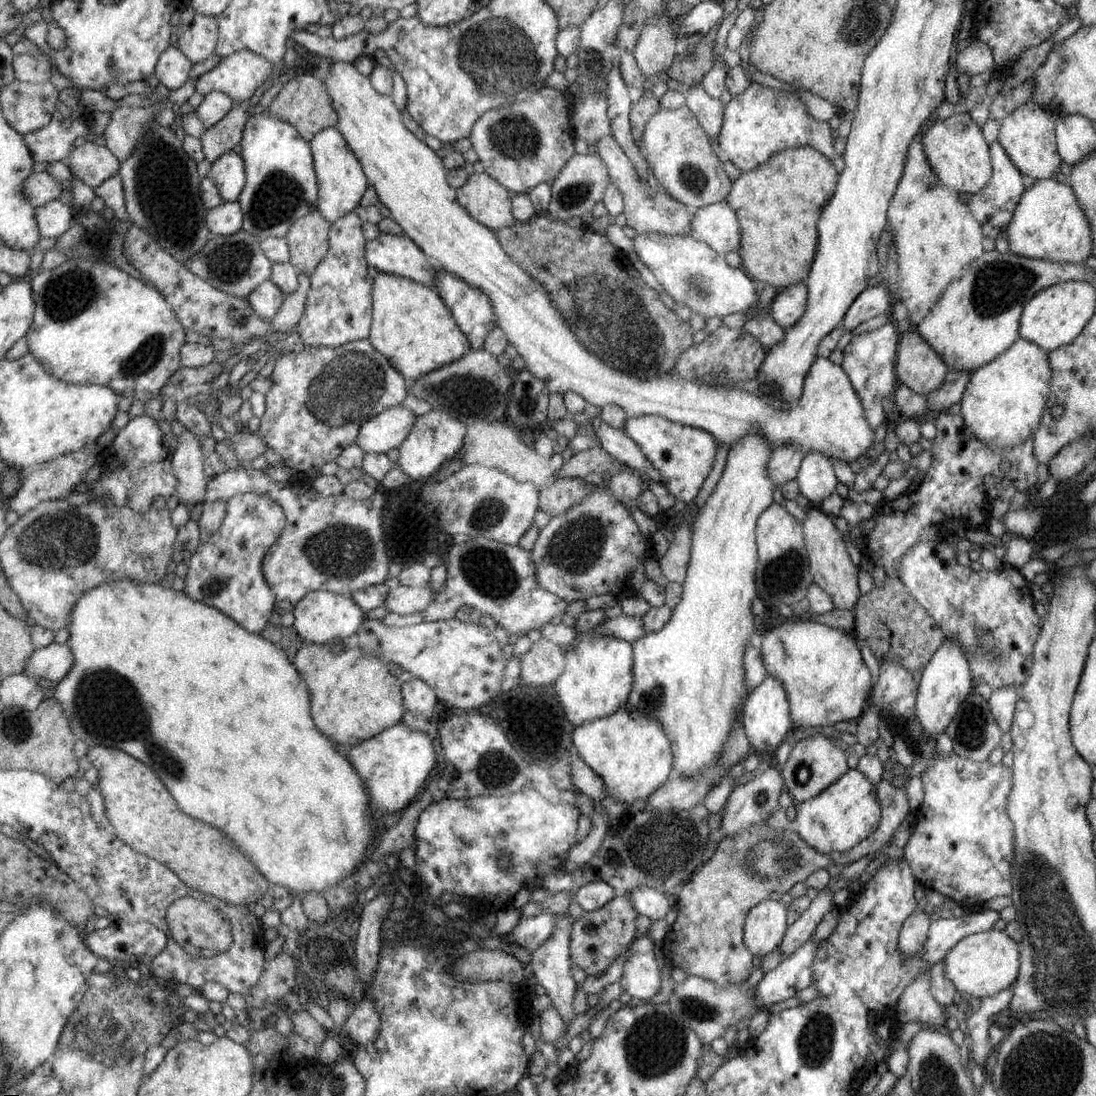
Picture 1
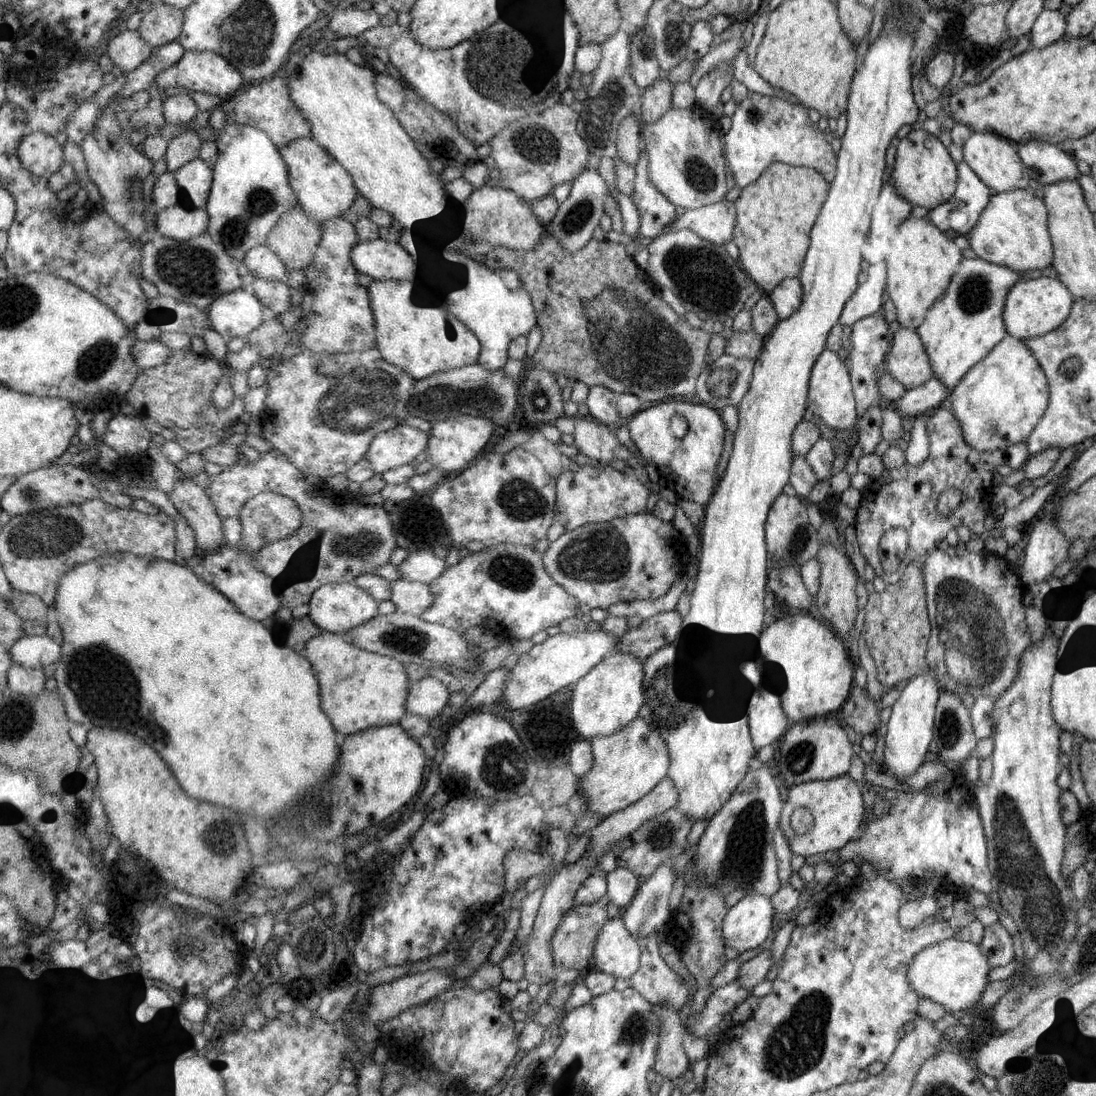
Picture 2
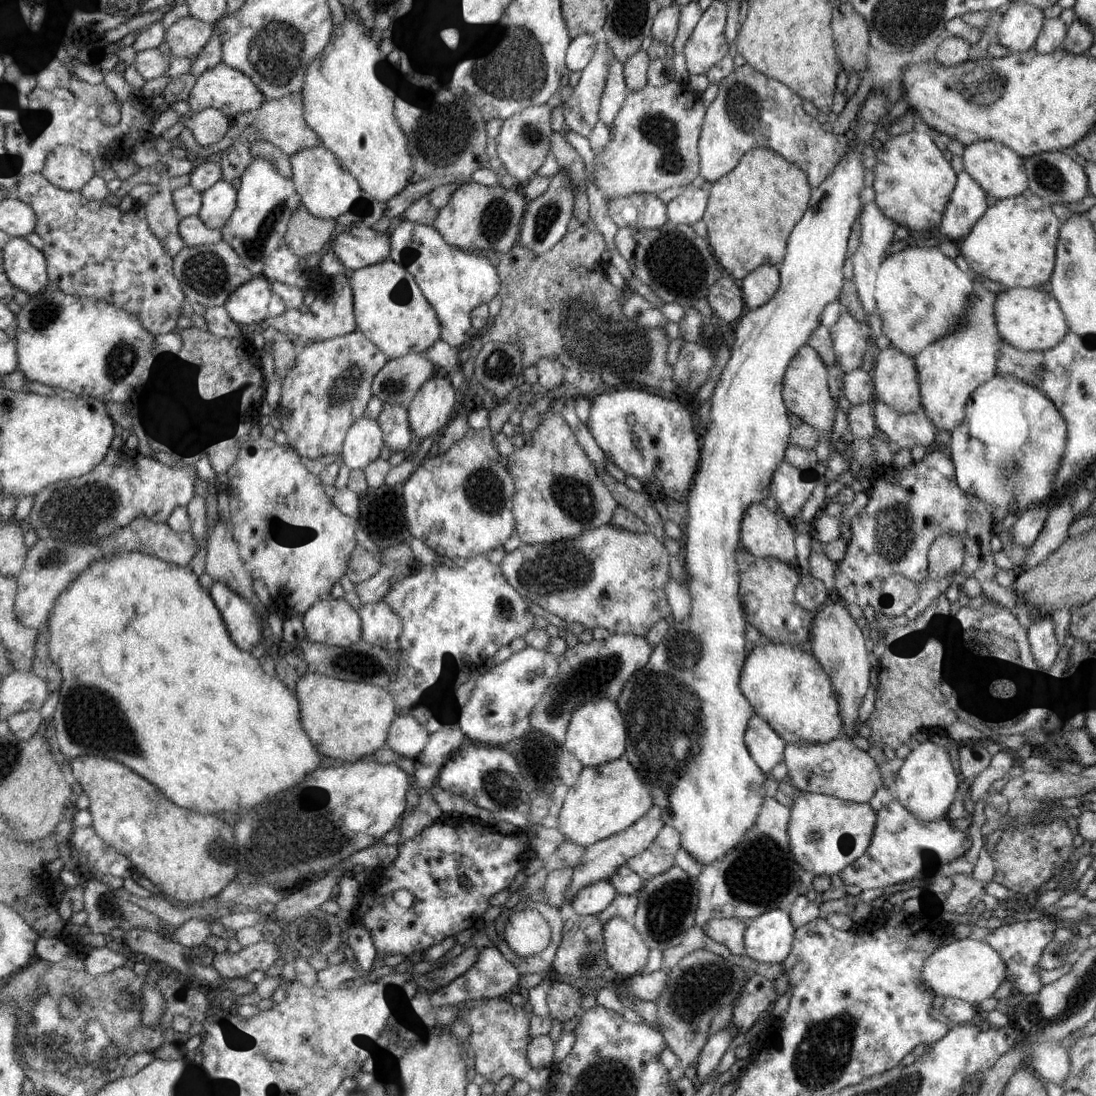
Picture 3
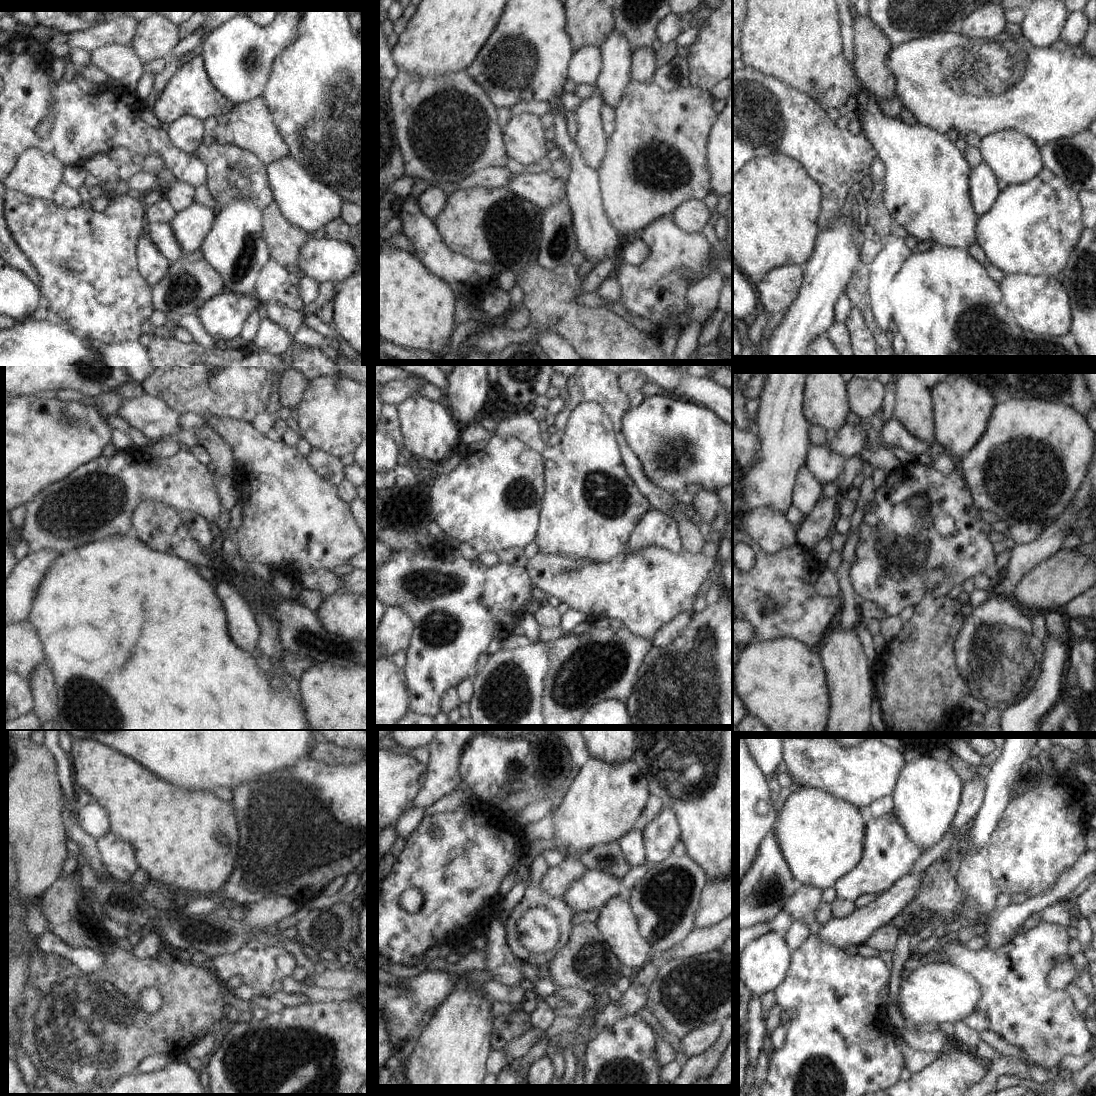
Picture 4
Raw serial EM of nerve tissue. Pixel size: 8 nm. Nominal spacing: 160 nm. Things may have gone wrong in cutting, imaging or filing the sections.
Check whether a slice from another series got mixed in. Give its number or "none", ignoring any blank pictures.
none

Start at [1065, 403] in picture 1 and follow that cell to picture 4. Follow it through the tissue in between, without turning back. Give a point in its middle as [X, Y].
[943, 303]

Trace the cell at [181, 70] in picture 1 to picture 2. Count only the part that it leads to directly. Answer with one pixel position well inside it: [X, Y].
[129, 49]

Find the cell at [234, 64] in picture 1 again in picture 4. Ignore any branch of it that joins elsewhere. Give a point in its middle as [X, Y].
[190, 92]

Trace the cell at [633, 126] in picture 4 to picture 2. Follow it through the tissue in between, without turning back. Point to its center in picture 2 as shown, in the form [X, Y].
[686, 160]

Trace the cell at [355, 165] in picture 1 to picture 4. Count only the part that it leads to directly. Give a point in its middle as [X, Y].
[306, 203]

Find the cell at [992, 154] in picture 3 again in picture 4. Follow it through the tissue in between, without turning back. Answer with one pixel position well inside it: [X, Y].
[1015, 158]

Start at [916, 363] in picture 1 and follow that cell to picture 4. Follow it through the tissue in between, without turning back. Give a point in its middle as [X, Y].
[913, 406]

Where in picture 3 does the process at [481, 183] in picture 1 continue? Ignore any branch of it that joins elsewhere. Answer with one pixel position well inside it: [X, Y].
[482, 219]

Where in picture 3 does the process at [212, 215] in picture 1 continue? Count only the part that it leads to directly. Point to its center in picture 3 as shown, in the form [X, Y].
[195, 232]

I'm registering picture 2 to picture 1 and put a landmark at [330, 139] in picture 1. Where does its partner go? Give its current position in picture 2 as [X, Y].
[321, 143]

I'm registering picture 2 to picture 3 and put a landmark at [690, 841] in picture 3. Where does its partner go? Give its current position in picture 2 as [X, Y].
[685, 829]

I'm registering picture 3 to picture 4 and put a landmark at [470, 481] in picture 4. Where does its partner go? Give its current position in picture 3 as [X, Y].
[442, 480]

